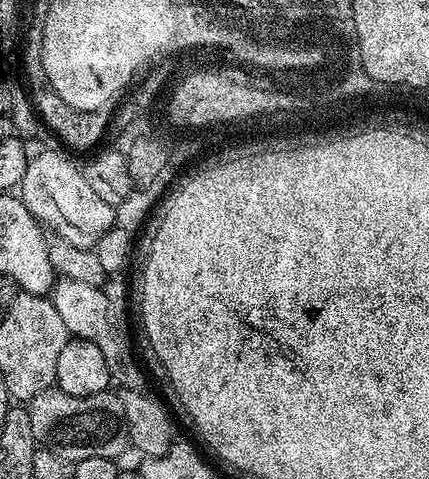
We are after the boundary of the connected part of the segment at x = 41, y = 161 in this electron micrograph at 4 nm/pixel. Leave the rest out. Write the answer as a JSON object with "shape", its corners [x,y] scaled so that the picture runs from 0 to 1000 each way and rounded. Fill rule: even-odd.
{"shape":[[[147,311],[140,313],[103,313],[96,322],[77,319],[68,328],[61,367],[51,367],[42,390],[42,409],[96,472],[119,486],[124,480],[131,486],[124,491],[138,503],[200,522],[221,516],[247,482],[273,470],[270,430],[238,418],[238,409],[228,409],[228,401],[200,384],[193,353],[184,344],[175,347],[156,330],[159,322]]]}

